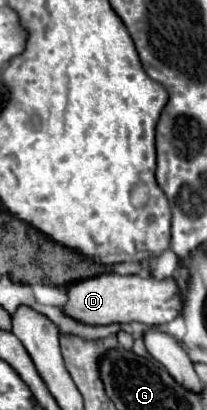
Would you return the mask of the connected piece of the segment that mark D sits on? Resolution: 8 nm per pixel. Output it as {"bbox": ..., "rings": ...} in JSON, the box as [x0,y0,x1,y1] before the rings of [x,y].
{"bbox":[63,274,183,326],"rings":[[[99,274],[67,288],[67,304],[63,312],[81,324],[103,326],[103,324],[127,324],[141,322],[147,326],[171,322],[181,314],[183,298],[173,278],[155,280],[153,276],[119,276],[119,274]]]}

